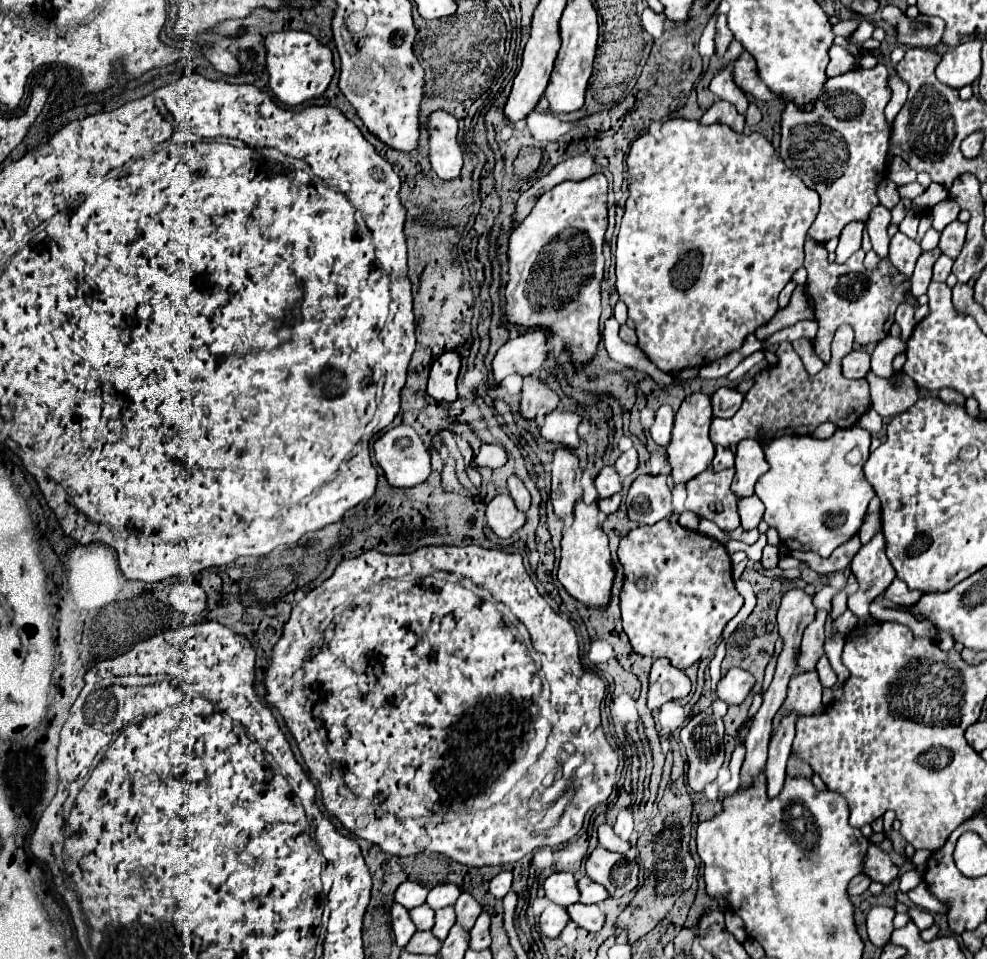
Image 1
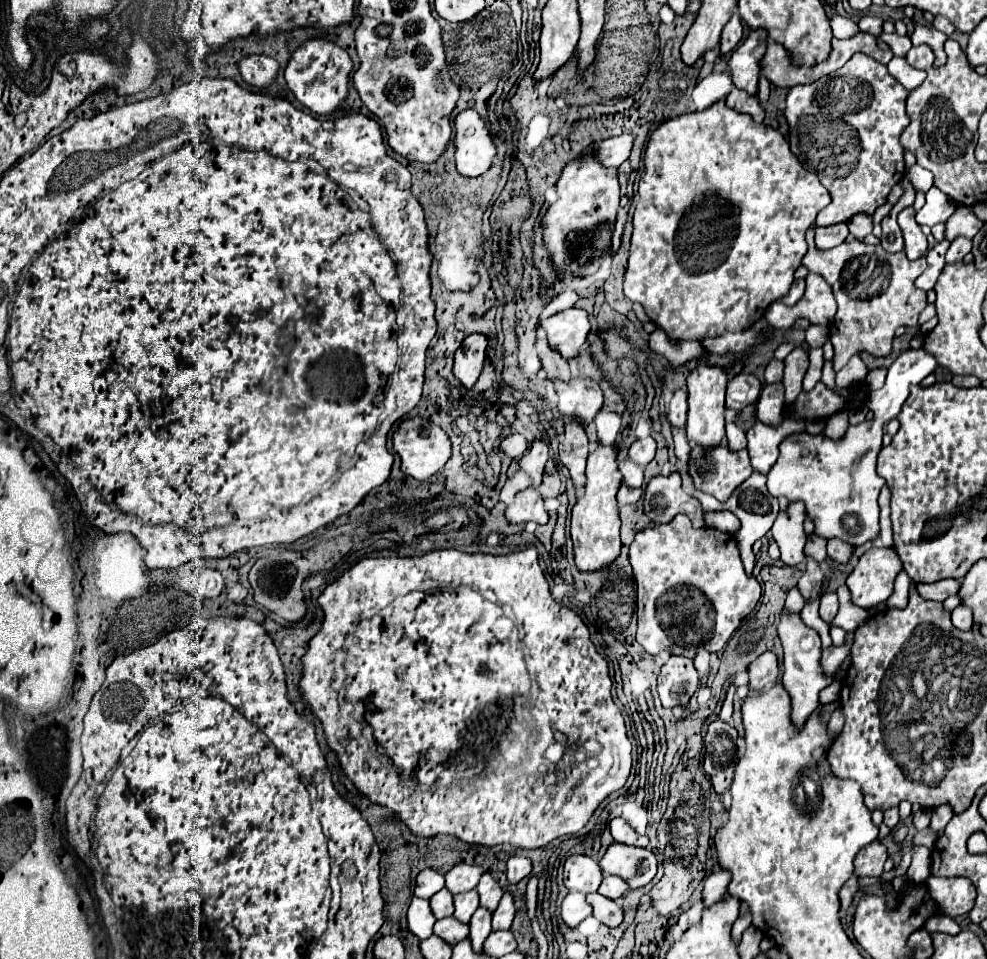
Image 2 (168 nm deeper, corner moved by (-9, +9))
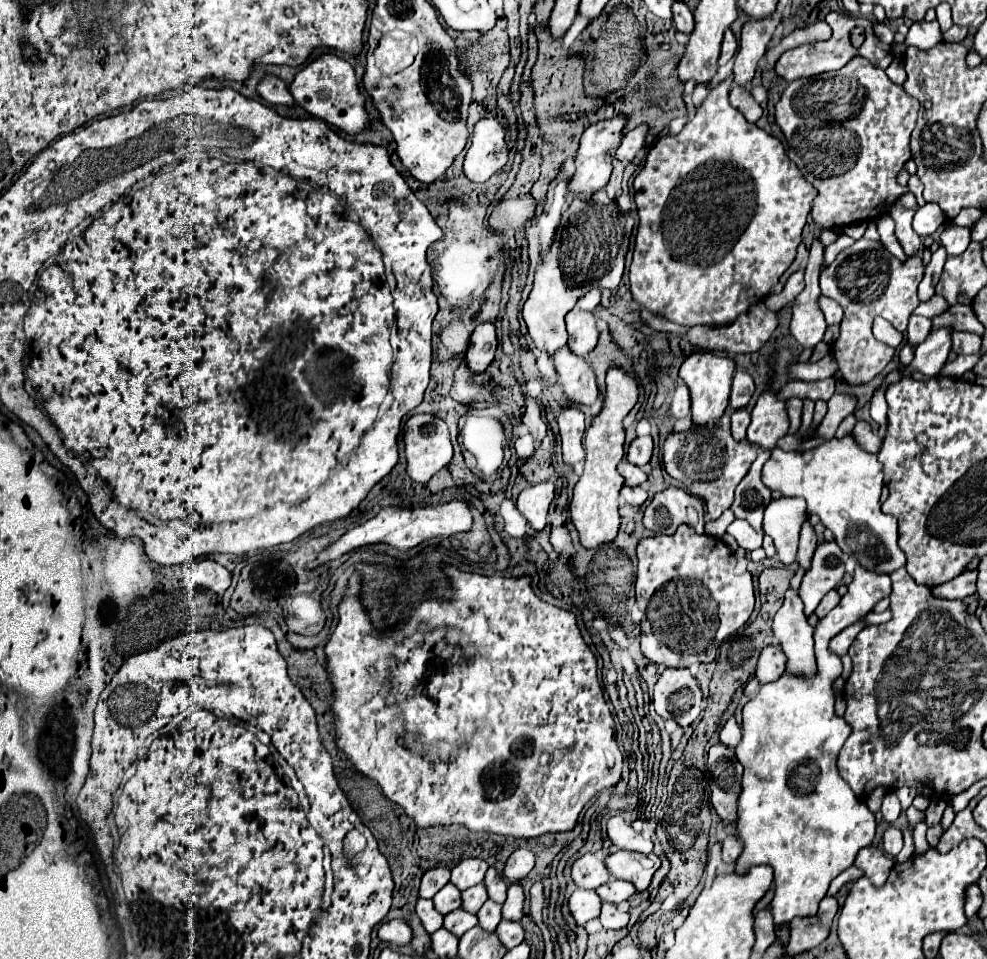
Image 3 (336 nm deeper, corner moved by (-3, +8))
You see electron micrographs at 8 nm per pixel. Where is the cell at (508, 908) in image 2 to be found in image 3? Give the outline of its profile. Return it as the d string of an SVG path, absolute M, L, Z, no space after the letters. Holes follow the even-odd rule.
M511 884L507 900L503 904L503 920L521 920L523 914L523 890L519 884Z

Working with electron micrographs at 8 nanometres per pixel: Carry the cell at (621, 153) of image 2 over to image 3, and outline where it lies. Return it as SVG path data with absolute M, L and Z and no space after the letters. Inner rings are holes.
M637 126L635 130L623 134L619 148L615 150L615 160L621 162L631 162L635 158L635 154L643 148L645 144L645 134L647 134L647 126Z

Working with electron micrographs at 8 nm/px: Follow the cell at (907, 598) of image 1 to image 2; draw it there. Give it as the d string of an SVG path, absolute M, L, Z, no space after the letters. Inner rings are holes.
M943 579L937 583L919 583L917 591L921 593L921 597L931 599L931 601L945 601L951 595L957 595L961 589L961 581L959 579Z

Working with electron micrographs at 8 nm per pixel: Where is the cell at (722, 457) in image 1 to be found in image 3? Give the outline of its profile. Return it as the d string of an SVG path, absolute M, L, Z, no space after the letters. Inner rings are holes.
M737 410L737 412L733 412L733 416L731 416L731 434L733 434L733 438L739 442L739 440L743 440L745 438L745 430L747 430L747 426L749 426L749 412L745 412L745 410Z

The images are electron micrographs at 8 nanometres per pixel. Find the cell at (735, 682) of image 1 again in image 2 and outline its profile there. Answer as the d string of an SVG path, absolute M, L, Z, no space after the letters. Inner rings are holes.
M767 651L759 659L755 659L749 665L749 685L751 685L751 689L761 691L767 683L775 683L777 675L779 675L777 665L779 665L777 655L771 653L771 651Z

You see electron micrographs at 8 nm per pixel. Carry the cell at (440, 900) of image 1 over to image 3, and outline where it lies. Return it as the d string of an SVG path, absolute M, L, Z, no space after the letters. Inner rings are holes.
M467 858L463 862L459 862L453 870L451 870L451 878L449 882L453 886L457 886L459 890L467 890L475 884L483 882L483 876L487 872L487 862L479 860L479 858Z

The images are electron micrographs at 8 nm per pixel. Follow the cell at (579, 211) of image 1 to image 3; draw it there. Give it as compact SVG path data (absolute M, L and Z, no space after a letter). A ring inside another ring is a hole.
M617 116L617 118L611 118L611 120L603 120L603 122L597 122L597 124L591 124L583 136L581 136L581 144L579 144L579 150L577 150L577 156L575 156L575 174L569 182L569 190L567 190L567 200L573 200L573 198L583 198L585 202L591 200L591 196L595 192L599 192L601 188L607 186L609 182L609 176L611 176L611 160L613 160L613 152L617 150L619 142L621 142L621 128L625 126L625 118Z

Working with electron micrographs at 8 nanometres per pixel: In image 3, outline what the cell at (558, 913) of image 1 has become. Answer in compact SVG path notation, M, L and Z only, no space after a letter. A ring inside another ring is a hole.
M575 890L569 898L569 912L577 924L585 924L587 920L597 918L599 908L601 898L595 894L595 890Z

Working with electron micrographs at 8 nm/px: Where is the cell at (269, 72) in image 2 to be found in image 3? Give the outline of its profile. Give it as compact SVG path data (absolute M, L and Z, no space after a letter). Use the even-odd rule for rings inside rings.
M265 74L263 80L259 80L257 92L269 104L293 104L293 96L289 94L287 84L273 74Z

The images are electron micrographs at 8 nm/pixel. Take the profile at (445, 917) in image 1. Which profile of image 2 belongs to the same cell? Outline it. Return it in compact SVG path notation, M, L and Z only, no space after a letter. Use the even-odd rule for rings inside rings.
M477 889L467 891L467 893L459 893L459 895L455 895L455 913L453 915L459 921L469 923L471 915L477 911L477 907L479 907L479 893L477 893Z

